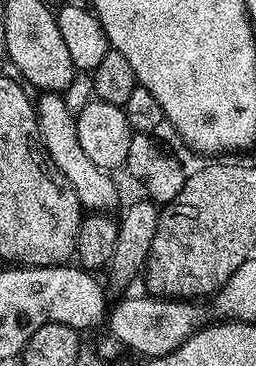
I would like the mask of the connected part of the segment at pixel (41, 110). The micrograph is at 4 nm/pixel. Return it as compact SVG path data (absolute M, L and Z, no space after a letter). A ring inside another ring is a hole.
M41 92L38 97L35 100L37 125L45 153L49 155L51 162L75 190L82 209L88 210L90 213L112 213L114 211L112 208L117 204L117 184L109 177L112 175L106 169L95 166L95 162L91 162L91 158L87 158L83 146L79 146L77 117L74 109L69 109L64 95L55 92Z

